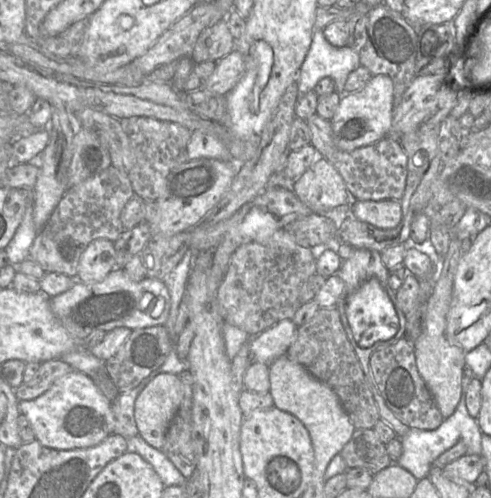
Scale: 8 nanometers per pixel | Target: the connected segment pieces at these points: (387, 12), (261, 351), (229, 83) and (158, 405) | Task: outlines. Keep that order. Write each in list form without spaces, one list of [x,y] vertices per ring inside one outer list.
[[[383,4],[369,7],[366,18],[366,39],[361,49],[356,51],[359,55],[360,66],[367,68],[372,75],[387,75],[391,78],[393,105],[398,106],[405,90],[416,77],[416,26],[408,22],[401,13],[393,11]]]
[[[282,320],[272,327],[249,339],[252,361],[270,365],[274,360],[287,354],[294,341],[298,327],[291,320]]]
[[[234,50],[216,62],[212,75],[202,81],[202,89],[216,95],[226,95],[240,81],[245,72],[245,63],[241,52]]]
[[[159,374],[139,393],[134,419],[139,435],[161,449],[167,429],[182,402],[182,385],[176,374]]]

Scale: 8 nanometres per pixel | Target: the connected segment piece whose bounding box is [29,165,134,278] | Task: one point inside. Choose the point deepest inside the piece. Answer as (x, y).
(91, 210)

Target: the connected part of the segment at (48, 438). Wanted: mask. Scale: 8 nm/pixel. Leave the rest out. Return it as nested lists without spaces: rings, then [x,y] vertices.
[[[76,370],[57,379],[39,397],[18,401],[18,408],[30,423],[36,441],[47,448],[70,450],[92,447],[113,433],[111,403],[88,375]]]

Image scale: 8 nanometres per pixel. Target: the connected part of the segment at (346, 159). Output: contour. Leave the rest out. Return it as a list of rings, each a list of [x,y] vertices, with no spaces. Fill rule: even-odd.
[[[316,113],[306,120],[311,132],[311,144],[342,176],[353,200],[400,200],[407,180],[408,157],[400,141],[385,137],[380,141],[352,151],[338,149],[333,141],[331,122]]]

